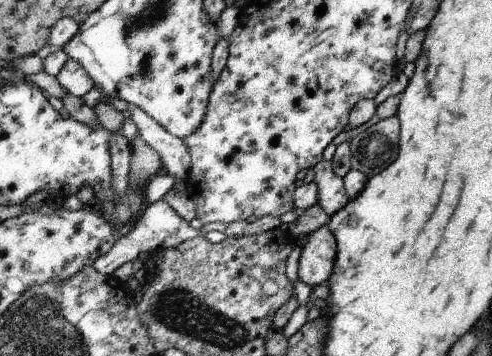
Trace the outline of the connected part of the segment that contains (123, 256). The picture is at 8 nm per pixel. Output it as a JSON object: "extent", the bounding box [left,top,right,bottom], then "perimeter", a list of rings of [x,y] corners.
{"extent":[93,199,228,275],"perimeter":[[[162,199],[146,205],[142,208],[139,215],[134,218],[133,228],[122,237],[118,238],[114,246],[100,258],[96,260],[93,267],[101,275],[112,275],[113,272],[122,266],[125,262],[131,261],[132,258],[138,257],[140,252],[153,252],[158,249],[171,249],[176,245],[182,244],[185,240],[204,236],[210,231],[223,232],[228,227],[228,222],[209,222],[203,225],[202,229],[196,230],[189,225],[189,222],[180,218],[178,214],[168,206],[168,203]]]}

